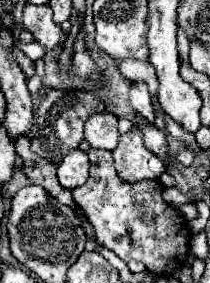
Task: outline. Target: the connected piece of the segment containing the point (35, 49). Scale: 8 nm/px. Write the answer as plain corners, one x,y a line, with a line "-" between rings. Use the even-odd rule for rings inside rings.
33,41
33,43
29,43
29,45
19,43
19,47
21,47
21,51
23,51
31,61
37,61
37,59
45,57
45,53
47,53
47,51
37,43
37,41

